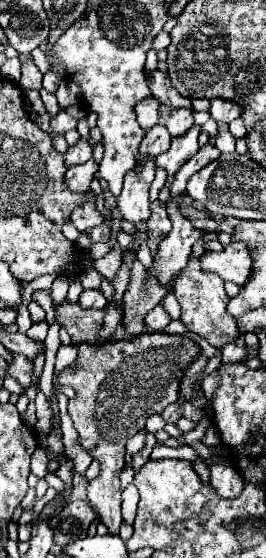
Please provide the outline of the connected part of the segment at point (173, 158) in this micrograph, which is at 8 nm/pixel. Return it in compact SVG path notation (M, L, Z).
M193 125L185 135L173 139L171 147L163 155L155 157L157 167L163 167L169 173L169 177L173 177L173 173L199 151L199 143L197 143L199 133L201 133L201 125Z

